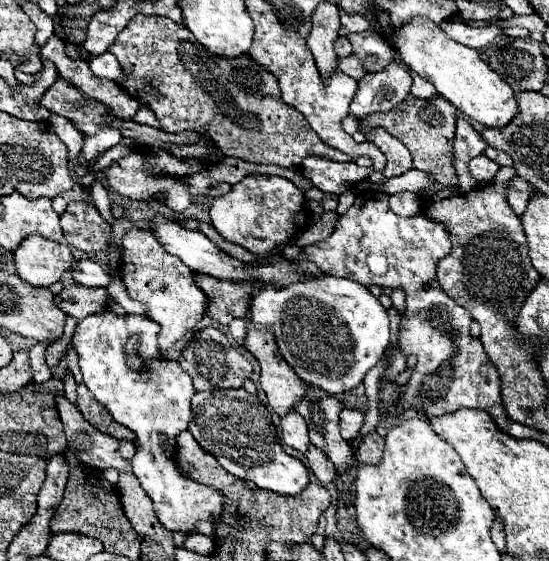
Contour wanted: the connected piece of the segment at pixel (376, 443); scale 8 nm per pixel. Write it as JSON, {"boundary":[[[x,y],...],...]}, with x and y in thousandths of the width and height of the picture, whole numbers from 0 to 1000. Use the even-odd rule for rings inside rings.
{"boundary":[[[685,770],[663,777],[663,784],[652,791],[652,820],[659,827],[689,827],[696,820],[696,802],[699,802],[699,781]]]}

